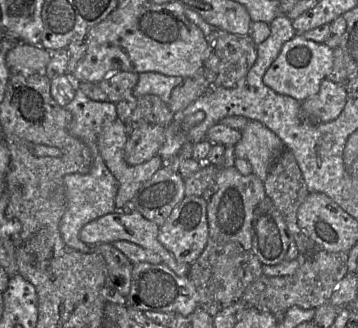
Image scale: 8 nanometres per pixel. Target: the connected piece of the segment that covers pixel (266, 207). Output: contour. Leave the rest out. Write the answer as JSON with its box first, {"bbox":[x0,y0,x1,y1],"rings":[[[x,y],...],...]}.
{"bbox":[252,196,299,265],"rings":[[[267,196],[254,209],[252,248],[263,265],[277,265],[299,257],[283,216]]]}

